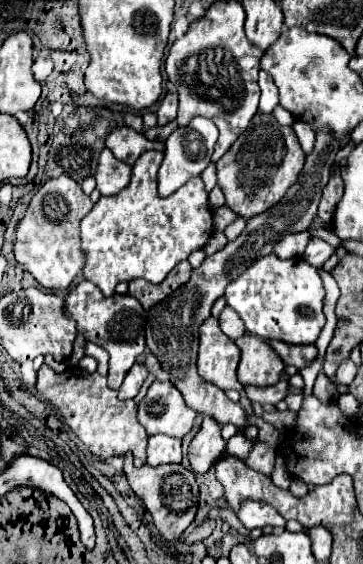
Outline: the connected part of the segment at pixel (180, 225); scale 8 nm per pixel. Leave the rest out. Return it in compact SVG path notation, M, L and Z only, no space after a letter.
M147 151L133 165L131 183L113 197L101 197L93 211L81 221L81 249L85 253L85 279L93 281L105 297L115 293L115 285L121 281L133 281L137 277L149 283L161 283L167 273L183 259L189 257L191 251L203 249L207 239L213 233L213 211L207 201L207 191L201 177L193 177L181 191L173 193L169 199L157 195L157 169L161 167L163 153Z

